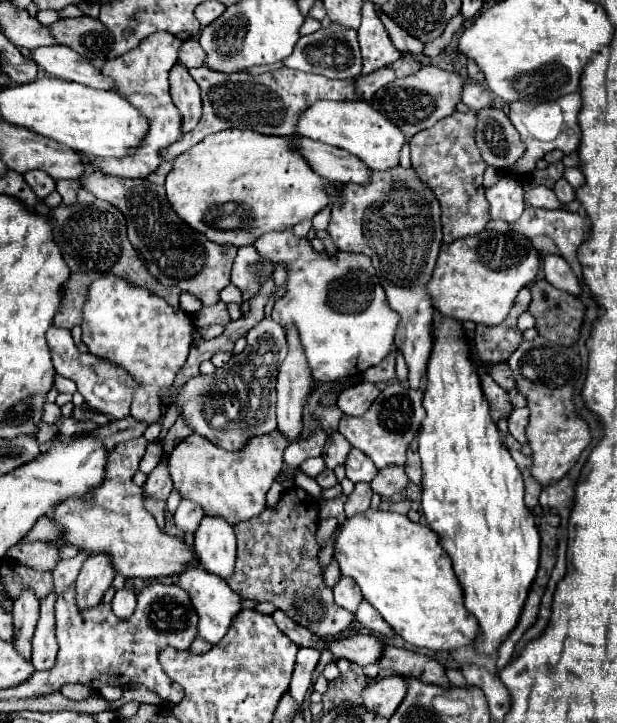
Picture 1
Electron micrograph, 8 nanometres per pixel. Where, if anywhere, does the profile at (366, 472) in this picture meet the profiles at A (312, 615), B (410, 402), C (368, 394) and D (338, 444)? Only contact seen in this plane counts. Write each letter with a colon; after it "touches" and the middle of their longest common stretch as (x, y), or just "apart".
A: apart
B: touches (366, 456)
C: apart
D: touches (346, 455)

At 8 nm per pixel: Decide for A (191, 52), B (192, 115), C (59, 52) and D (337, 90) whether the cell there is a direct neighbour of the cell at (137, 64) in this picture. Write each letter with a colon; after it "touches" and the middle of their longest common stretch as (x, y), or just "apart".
A: touches (179, 49)
B: touches (172, 99)
C: touches (108, 76)
D: touches (169, 146)

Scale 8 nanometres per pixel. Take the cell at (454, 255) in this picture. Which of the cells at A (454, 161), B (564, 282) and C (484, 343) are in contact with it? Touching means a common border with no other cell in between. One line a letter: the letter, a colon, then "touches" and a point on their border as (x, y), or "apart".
A: touches (464, 237)
B: touches (539, 260)
C: touches (508, 311)

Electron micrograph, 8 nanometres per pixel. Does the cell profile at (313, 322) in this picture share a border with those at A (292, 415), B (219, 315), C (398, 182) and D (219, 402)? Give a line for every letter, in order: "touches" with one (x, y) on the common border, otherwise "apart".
A: touches (302, 350)
B: apart
C: touches (381, 287)
D: touches (278, 322)

